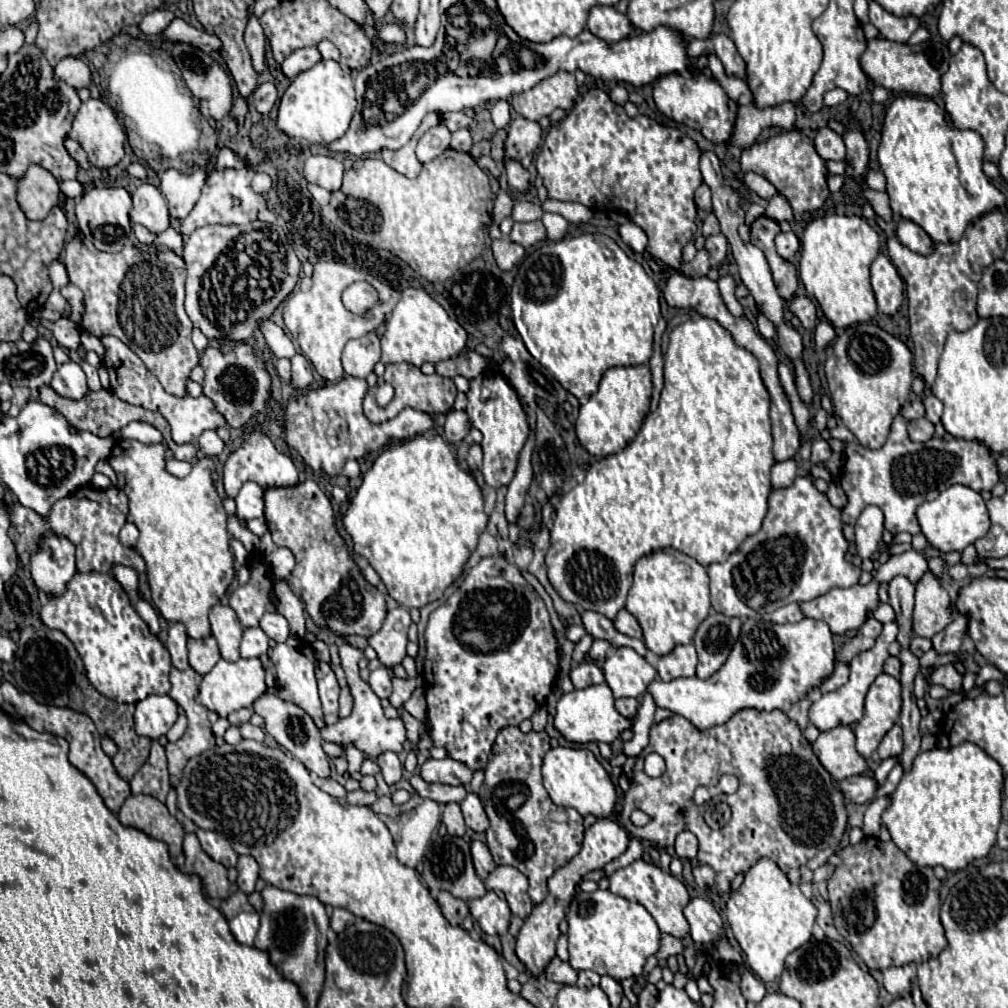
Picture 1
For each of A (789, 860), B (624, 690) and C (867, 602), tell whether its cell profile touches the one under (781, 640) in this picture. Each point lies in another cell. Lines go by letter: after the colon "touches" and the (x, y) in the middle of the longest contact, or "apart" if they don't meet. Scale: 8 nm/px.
A: touches (728, 720)
B: touches (651, 682)
C: touches (822, 621)

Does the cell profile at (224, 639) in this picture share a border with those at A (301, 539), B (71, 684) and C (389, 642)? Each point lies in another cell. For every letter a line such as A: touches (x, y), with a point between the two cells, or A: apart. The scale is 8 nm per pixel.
A: apart
B: apart
C: apart

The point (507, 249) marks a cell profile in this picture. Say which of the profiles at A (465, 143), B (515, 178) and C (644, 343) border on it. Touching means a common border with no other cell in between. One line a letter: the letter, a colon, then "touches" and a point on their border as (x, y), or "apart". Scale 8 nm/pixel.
A: apart
B: apart
C: touches (520, 260)

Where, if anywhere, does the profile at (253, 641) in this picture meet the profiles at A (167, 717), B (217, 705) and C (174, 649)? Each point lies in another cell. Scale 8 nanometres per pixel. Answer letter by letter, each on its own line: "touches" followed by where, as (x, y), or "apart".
A: apart
B: touches (249, 657)
C: apart

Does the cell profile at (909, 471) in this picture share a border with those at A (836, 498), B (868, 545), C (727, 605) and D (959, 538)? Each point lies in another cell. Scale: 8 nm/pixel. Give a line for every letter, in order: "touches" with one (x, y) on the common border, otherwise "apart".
A: touches (844, 493)
B: touches (876, 507)
C: touches (841, 517)
D: touches (936, 497)

